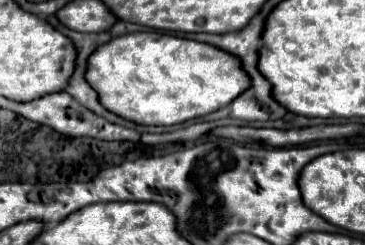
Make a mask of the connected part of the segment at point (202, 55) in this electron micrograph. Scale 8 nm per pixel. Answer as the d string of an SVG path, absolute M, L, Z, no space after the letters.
M136 31L110 39L88 57L86 81L110 113L140 125L176 125L218 111L248 87L248 75L230 53L158 31Z

